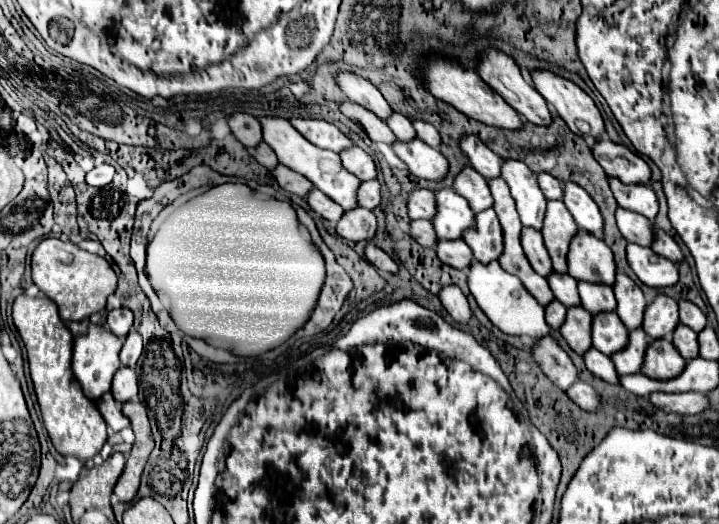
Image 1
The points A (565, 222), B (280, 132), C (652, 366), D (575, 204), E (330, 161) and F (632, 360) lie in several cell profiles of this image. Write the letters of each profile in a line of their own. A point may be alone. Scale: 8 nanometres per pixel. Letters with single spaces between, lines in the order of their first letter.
A
B E
C
D
F

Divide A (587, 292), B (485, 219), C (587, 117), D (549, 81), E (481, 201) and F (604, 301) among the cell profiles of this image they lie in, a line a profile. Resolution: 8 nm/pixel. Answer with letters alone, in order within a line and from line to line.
A F
B
C D
E

